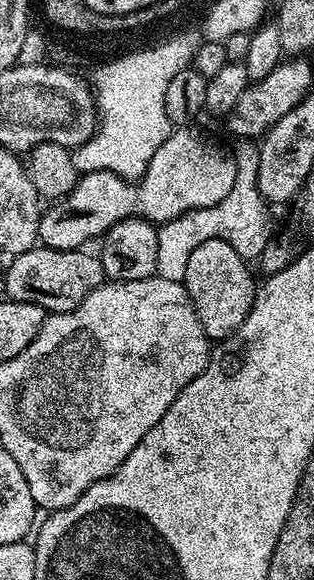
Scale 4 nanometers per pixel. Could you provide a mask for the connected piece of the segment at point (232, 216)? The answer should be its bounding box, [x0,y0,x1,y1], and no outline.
[155,139,273,281]

